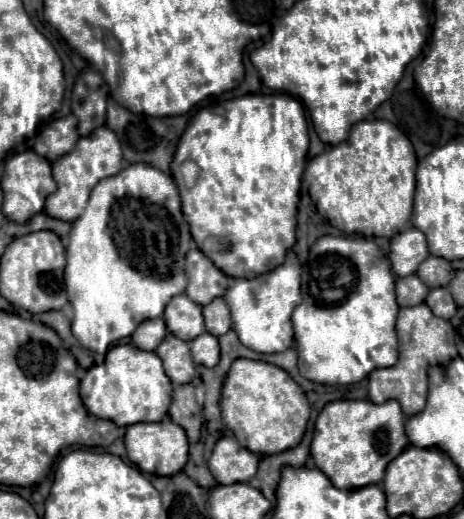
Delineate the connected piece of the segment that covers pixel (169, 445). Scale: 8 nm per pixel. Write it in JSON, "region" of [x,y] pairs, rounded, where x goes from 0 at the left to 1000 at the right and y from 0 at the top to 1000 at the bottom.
{"region":[[[356,803],[343,815],[291,815],[274,823],[269,834],[269,861],[274,861],[274,881],[282,892],[291,892],[304,908],[330,911],[330,915],[377,915],[386,911],[399,892],[403,892],[403,838],[394,823],[373,815],[364,803]]]}

